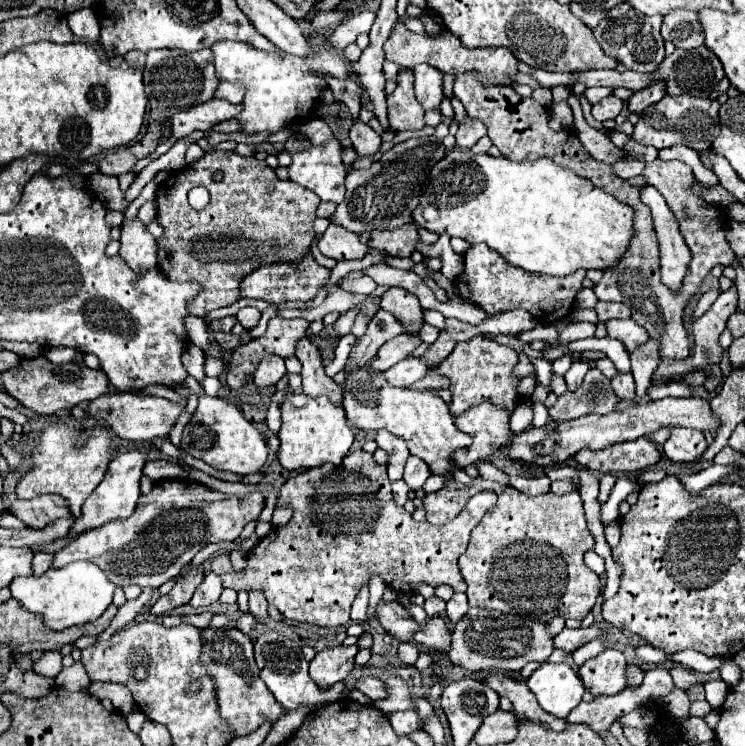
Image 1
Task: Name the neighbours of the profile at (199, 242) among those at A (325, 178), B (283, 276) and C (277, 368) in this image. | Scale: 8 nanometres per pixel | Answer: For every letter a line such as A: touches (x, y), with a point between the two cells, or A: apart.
A: touches (307, 188)
B: touches (267, 265)
C: apart

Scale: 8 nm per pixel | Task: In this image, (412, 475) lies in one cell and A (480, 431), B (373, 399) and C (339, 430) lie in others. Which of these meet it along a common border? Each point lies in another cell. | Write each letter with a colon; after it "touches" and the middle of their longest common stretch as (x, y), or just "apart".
A: apart
B: touches (423, 462)
C: apart

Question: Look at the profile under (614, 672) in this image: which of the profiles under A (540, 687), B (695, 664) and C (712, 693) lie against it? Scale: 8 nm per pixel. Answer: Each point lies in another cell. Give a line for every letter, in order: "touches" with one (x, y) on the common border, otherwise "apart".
A: touches (581, 681)
B: apart
C: apart

